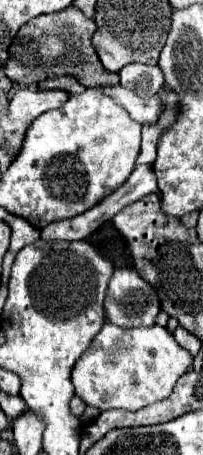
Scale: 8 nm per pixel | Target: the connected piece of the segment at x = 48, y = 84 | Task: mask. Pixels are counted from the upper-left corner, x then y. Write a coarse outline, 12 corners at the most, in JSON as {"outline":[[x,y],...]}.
{"outline":[[73,76],[39,82],[41,90],[59,88],[69,94],[85,90]]}

